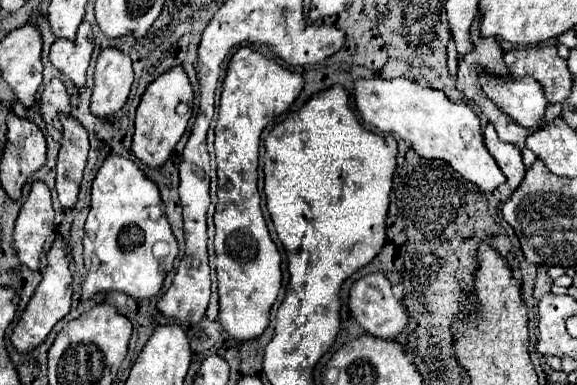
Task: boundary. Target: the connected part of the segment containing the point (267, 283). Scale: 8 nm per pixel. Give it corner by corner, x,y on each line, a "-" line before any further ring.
241,46
227,68
215,126
219,202
215,210
215,270
219,280
219,322
237,340
257,338
269,324
269,310
281,290
281,256
269,238
257,190
259,140
265,126
297,100
303,76

